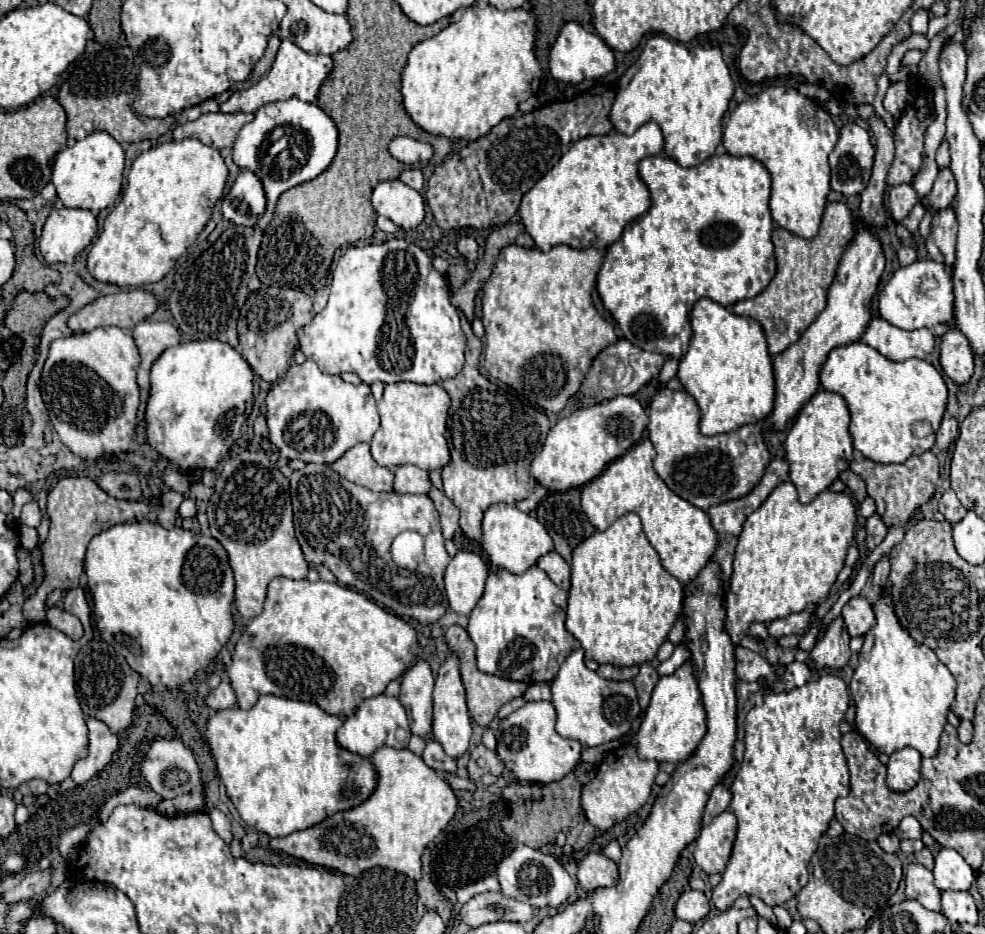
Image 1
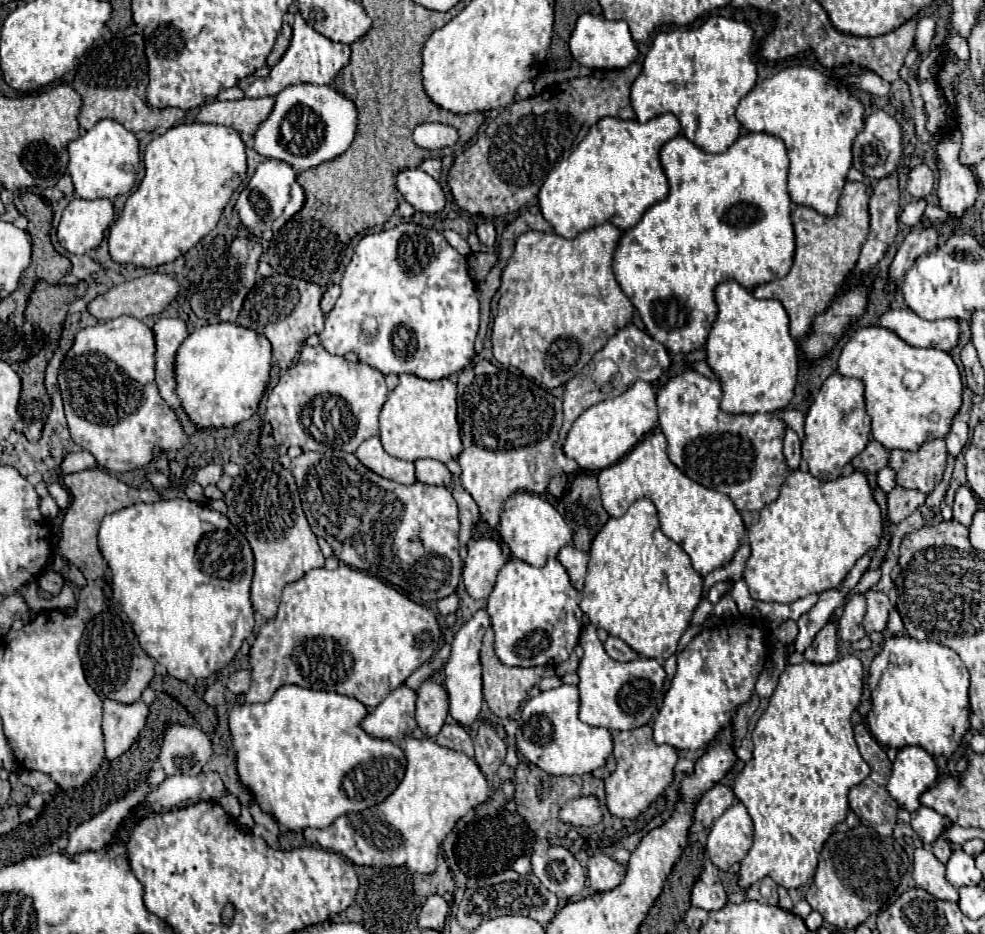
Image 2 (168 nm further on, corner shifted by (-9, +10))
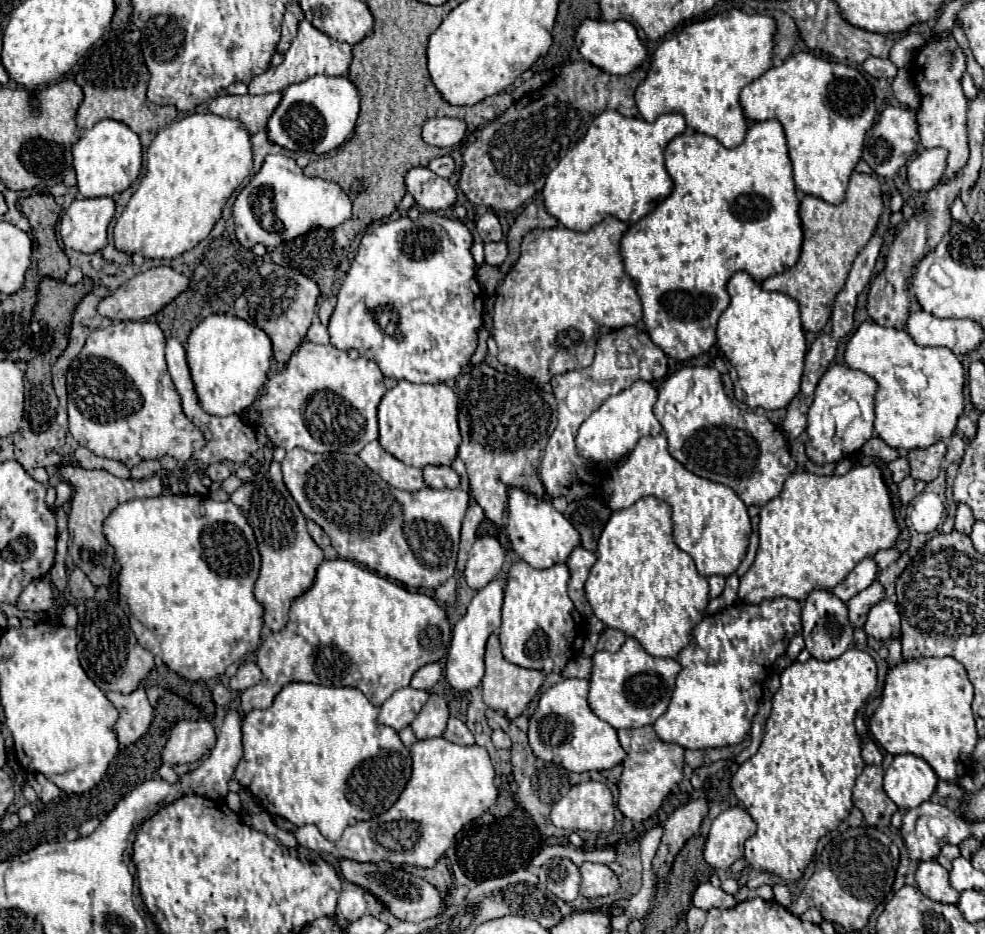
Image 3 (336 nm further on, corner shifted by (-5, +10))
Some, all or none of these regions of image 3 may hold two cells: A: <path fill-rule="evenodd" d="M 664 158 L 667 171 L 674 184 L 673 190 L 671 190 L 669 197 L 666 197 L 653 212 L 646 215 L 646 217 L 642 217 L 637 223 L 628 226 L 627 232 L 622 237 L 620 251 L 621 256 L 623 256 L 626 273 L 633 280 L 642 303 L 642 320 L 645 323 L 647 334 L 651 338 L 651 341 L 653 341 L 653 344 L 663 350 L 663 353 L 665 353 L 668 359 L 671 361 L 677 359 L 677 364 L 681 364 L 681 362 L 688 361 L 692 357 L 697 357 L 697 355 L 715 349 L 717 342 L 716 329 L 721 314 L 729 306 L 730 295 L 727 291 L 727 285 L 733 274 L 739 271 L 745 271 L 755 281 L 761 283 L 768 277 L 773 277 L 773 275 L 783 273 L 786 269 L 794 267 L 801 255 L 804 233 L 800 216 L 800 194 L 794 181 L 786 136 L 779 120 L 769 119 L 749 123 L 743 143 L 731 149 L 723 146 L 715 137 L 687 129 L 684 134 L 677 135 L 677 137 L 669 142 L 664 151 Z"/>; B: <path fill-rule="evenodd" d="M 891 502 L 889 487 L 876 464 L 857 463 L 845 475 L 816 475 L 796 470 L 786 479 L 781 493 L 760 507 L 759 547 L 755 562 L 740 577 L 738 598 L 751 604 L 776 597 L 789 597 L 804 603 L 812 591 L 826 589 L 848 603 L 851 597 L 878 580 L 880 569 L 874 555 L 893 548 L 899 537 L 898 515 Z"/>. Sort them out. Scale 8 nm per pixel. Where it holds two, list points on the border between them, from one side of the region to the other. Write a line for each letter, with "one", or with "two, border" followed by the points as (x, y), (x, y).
A: one
B: two, border (873, 557), (866, 556), (863, 558), (846, 577), (831, 589)

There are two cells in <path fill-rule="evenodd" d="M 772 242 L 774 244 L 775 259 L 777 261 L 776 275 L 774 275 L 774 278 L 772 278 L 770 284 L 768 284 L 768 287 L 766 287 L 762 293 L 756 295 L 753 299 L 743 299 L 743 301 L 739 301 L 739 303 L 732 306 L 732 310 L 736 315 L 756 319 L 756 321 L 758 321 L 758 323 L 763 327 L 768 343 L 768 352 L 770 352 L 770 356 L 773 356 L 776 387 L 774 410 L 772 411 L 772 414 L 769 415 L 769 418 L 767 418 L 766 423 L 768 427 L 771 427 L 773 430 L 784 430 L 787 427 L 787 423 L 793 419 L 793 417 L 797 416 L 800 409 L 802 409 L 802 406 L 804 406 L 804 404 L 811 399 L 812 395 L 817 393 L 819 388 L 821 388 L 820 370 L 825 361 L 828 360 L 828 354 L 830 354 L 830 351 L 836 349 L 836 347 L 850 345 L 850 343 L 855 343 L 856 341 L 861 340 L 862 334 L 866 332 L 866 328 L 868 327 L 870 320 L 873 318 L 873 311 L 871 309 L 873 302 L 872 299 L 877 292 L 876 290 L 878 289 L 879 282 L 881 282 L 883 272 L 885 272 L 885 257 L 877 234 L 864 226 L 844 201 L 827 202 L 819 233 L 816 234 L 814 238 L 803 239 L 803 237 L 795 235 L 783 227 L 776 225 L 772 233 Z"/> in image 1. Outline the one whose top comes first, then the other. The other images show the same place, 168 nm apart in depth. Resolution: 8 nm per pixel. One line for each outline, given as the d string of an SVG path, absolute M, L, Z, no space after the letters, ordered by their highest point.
M834 201L827 202L819 233L812 239L803 239L803 237L795 235L783 227L775 226L772 233L772 242L777 261L776 275L774 275L774 278L772 278L770 284L762 293L756 295L753 299L743 299L743 301L739 301L739 303L732 306L733 313L736 315L751 317L762 325L770 356L775 356L792 345L792 343L796 343L800 339L800 335L806 331L826 307L828 289L834 280L844 251L848 244L851 243L854 234L856 234L857 220L856 214L851 211L844 201Z
M857 220L857 231L844 251L836 275L827 292L827 303L816 320L800 335L796 343L773 356L775 378L774 410L767 418L768 427L784 430L802 406L821 388L820 370L832 349L861 340L870 320L873 297L885 272L885 257L875 232Z

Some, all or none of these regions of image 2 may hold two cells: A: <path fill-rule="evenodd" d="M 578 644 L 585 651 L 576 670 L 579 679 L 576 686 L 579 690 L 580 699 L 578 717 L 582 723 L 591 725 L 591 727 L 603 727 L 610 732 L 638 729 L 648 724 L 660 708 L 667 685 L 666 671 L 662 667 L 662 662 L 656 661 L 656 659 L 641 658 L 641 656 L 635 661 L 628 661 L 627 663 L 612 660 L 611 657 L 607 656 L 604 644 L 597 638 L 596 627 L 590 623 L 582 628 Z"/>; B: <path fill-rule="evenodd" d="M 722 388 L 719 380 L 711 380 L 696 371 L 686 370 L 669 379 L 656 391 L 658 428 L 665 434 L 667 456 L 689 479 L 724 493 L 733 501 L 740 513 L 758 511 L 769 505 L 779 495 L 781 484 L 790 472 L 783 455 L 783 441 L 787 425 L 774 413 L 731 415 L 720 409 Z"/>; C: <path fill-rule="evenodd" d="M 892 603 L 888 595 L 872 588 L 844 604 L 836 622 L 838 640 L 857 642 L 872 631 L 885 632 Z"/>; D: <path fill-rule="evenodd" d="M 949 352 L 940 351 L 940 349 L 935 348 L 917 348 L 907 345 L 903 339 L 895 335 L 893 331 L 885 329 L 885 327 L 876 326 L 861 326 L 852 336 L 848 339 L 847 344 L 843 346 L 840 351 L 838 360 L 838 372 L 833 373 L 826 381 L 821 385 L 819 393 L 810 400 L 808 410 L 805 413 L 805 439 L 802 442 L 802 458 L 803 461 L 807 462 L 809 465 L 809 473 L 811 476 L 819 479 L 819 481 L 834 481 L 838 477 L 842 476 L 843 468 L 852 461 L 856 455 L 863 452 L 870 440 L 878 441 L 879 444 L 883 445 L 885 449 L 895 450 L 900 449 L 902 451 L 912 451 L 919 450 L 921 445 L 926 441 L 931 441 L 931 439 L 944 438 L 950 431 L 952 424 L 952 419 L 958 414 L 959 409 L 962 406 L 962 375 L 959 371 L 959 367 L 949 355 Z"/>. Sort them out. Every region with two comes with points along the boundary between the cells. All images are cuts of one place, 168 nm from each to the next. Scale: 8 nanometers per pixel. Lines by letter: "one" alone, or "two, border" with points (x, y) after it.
A: one
B: one
C: two, border (864, 594), (865, 612), (861, 623), (866, 633)
D: two, border (837, 372), (842, 376), (858, 378), (862, 382), (864, 405), (870, 419), (872, 439)

